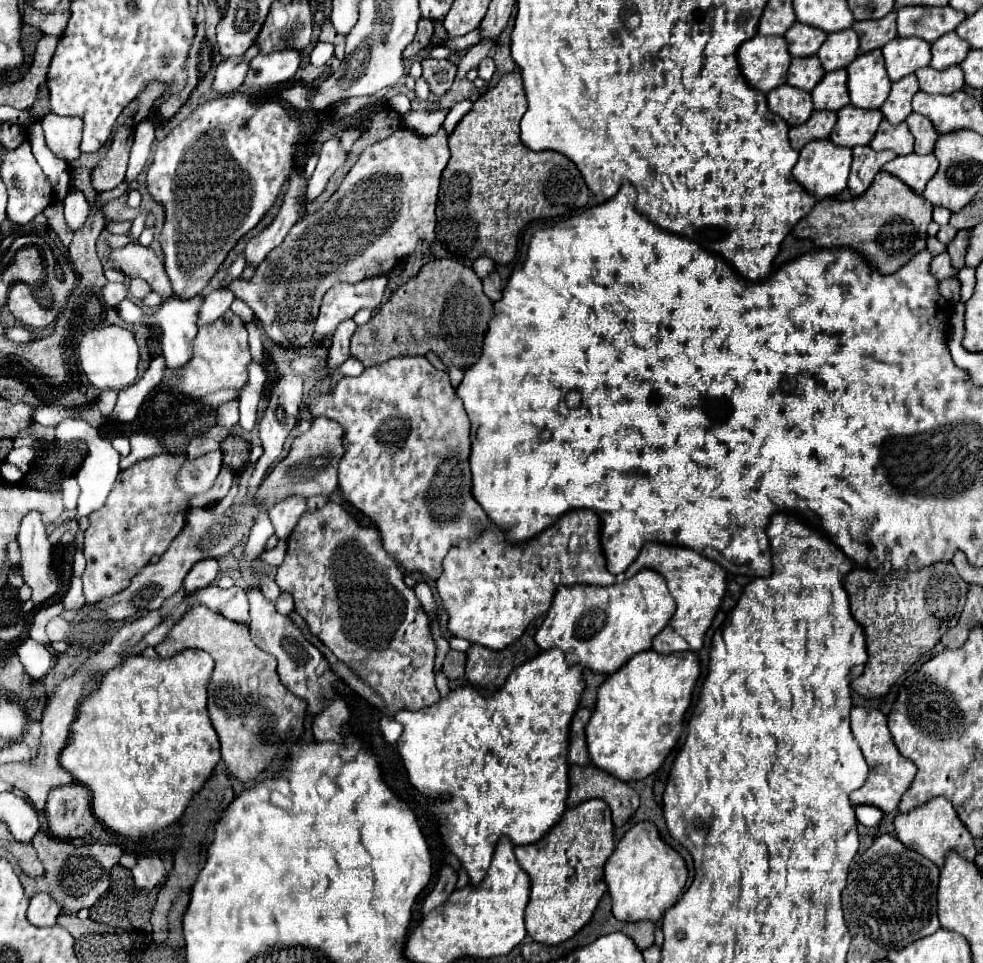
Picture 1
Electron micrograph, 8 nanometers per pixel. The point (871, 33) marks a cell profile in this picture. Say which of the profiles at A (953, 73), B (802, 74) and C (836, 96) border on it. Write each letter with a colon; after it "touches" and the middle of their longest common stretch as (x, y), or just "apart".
A: apart
B: apart
C: apart

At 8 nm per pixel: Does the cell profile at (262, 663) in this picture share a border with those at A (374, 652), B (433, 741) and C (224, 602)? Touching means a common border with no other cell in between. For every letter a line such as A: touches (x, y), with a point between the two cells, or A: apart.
A: apart
B: apart
C: touches (220, 613)

